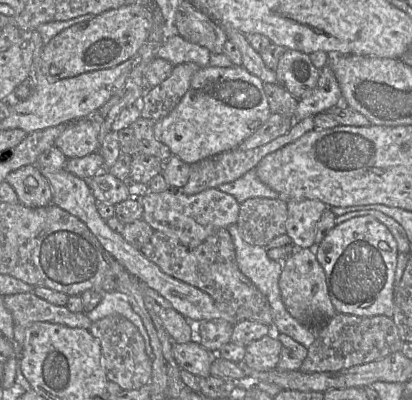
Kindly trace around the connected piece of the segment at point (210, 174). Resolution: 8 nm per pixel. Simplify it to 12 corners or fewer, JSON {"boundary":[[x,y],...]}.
{"boundary":[[314,117],[250,150],[190,164],[182,191],[194,195],[237,180],[268,154],[315,129]]}

